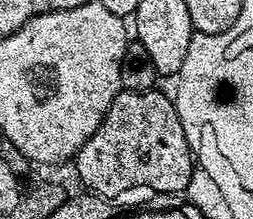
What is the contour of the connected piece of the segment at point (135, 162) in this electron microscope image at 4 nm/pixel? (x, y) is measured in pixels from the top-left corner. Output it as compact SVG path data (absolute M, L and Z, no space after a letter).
M122 89L115 96L103 124L77 153L75 165L82 187L90 186L94 195L113 200L137 183L175 190L193 179L193 153L179 120L177 103L159 91Z

